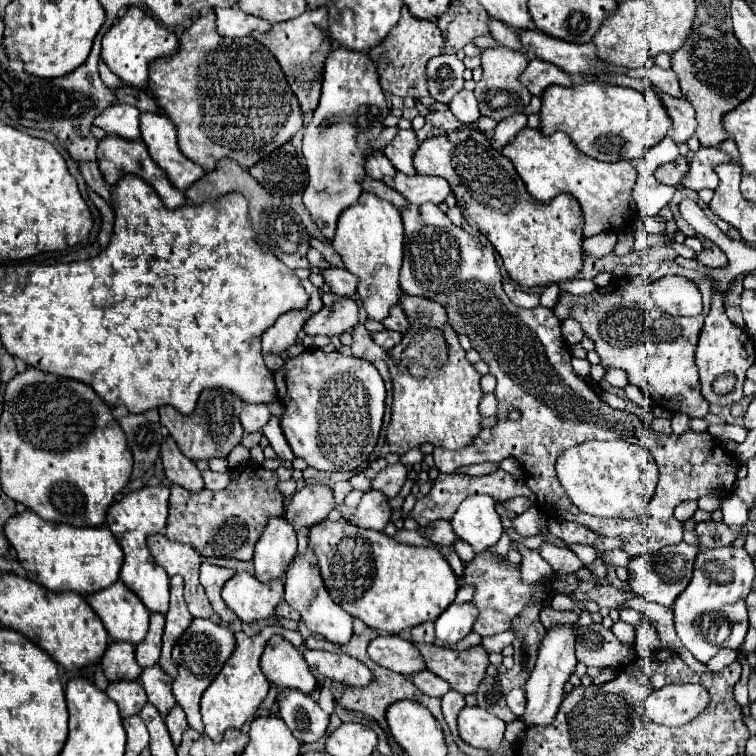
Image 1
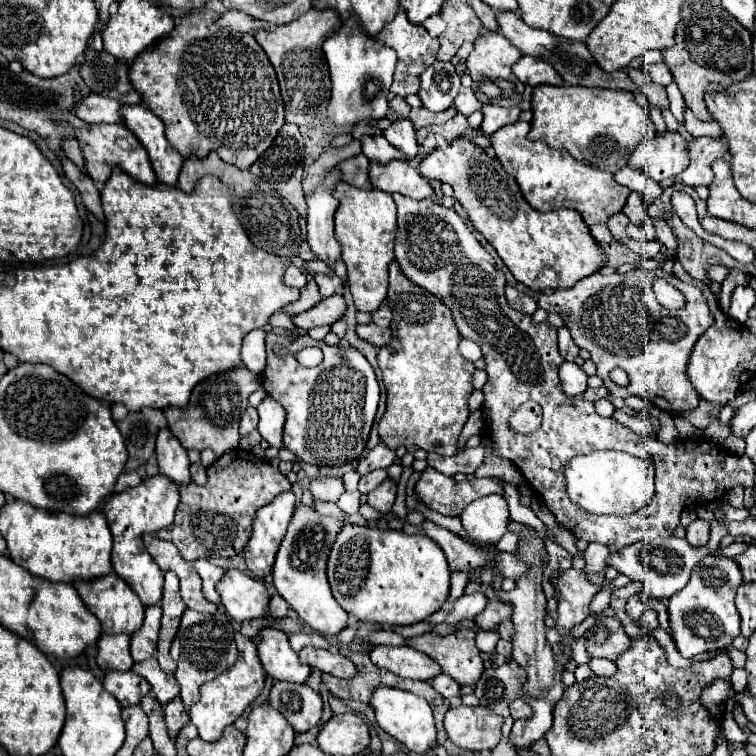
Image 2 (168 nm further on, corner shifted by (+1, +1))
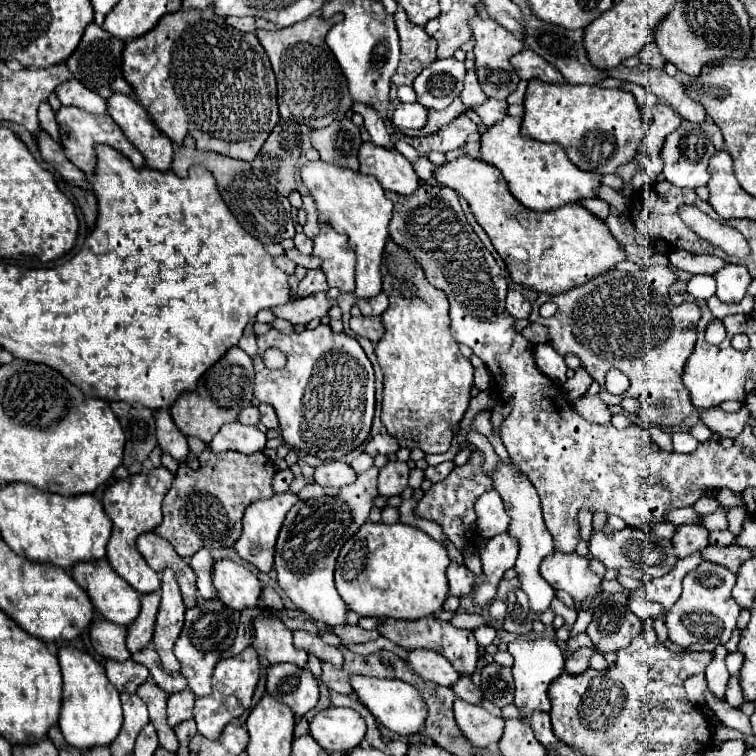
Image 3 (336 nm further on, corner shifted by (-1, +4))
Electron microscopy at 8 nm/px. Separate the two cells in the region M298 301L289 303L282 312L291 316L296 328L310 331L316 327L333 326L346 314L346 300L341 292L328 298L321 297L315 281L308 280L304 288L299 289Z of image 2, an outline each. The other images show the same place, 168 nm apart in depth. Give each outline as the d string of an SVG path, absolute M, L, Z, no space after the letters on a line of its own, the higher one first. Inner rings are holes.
M308 280L304 288L299 289L300 294L298 301L289 303L282 308L282 312L288 316L298 315L300 313L308 312L312 307L315 307L323 297L319 293L318 285L315 281Z
M341 292L332 295L328 298L323 298L315 307L312 307L308 312L300 313L291 316L291 319L296 325L296 328L310 331L316 327L333 326L336 321L343 319L346 314L346 300Z

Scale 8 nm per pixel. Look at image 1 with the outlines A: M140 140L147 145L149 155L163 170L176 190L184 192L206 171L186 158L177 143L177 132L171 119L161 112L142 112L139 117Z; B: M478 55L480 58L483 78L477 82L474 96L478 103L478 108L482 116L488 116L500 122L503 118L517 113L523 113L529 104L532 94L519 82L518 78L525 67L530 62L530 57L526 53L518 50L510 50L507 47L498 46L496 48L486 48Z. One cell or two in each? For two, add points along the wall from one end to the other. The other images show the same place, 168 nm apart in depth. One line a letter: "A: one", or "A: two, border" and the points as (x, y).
A: one
B: one

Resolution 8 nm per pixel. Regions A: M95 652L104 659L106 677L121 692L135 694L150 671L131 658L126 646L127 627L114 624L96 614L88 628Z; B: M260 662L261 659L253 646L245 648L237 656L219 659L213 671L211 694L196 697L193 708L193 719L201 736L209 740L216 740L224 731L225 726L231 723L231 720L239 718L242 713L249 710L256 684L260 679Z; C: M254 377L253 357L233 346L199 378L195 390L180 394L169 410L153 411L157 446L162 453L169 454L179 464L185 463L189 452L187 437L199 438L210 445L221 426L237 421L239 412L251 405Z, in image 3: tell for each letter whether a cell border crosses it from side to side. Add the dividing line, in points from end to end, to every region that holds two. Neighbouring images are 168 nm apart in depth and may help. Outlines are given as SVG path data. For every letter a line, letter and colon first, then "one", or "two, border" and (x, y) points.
A: two, border (130, 658), (118, 661), (108, 657), (104, 660)
B: one
C: two, border (169, 410), (173, 423), (186, 437)

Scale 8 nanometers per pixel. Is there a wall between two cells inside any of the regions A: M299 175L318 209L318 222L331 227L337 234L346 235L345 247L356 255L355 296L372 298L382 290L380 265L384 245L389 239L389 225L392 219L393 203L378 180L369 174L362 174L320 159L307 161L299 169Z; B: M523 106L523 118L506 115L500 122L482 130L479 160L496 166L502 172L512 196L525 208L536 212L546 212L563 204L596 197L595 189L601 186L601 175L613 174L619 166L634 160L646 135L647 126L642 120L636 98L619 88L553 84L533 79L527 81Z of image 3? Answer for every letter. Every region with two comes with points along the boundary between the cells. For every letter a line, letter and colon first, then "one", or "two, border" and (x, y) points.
A: one
B: two, border (523, 118), (520, 133), (524, 137), (555, 143), (581, 170), (595, 171), (600, 175)

